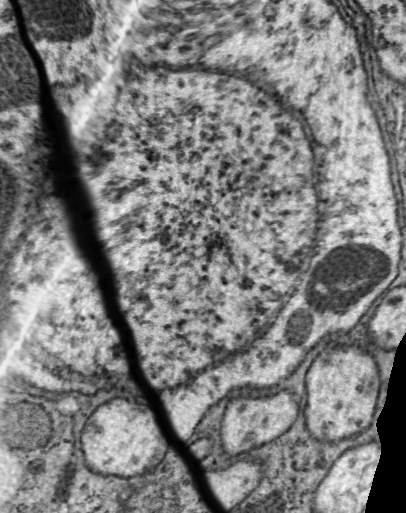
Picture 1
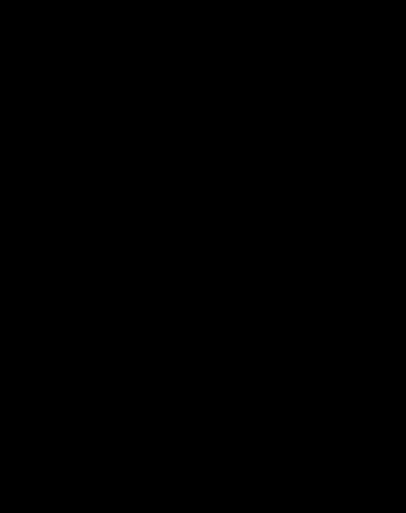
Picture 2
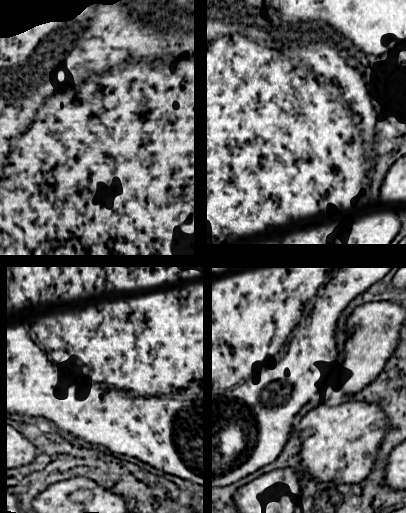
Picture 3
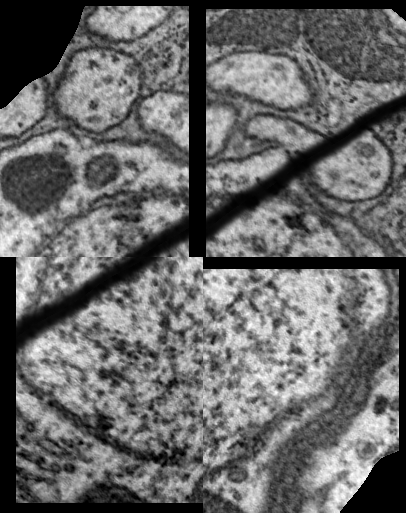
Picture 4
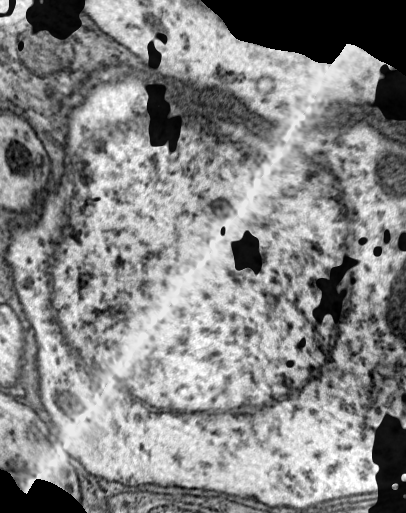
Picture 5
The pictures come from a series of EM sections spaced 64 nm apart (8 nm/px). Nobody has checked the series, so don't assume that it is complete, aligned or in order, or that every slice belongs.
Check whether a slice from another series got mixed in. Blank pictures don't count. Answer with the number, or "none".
none

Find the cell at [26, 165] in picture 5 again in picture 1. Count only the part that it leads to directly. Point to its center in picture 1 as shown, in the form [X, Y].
[125, 438]

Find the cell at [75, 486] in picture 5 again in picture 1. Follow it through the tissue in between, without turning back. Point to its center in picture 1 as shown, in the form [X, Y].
[396, 325]

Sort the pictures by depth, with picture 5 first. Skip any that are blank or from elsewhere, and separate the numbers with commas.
5, 4, 1, 3

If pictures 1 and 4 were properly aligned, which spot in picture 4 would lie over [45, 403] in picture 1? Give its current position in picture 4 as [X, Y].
[401, 239]

